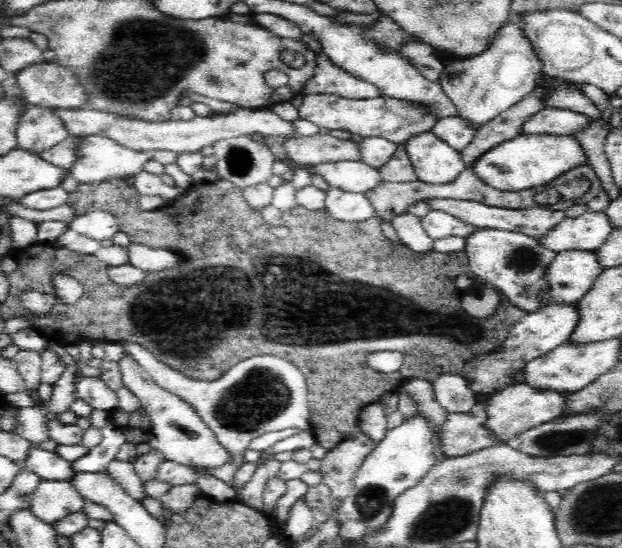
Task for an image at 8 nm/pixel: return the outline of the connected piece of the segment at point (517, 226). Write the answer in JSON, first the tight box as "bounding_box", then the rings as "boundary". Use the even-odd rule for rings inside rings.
{"bounding_box":[421,197,565,237],"boundary":[[[423,197],[421,203],[427,205],[430,211],[449,214],[469,225],[482,229],[501,229],[509,232],[521,233],[530,237],[539,237],[553,229],[556,223],[565,219],[564,211],[550,211],[544,207],[530,209],[510,209],[495,208],[489,205],[482,205],[475,201],[466,201],[459,199],[441,199],[437,197]]]}

